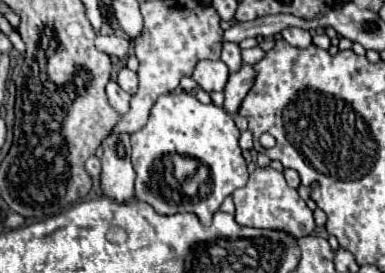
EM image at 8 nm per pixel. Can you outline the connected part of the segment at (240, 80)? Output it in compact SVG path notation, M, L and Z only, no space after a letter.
M246 63L242 65L242 69L238 73L232 73L228 77L228 83L224 87L224 105L222 105L222 109L226 113L230 113L230 115L238 113L242 99L254 85L254 79L256 79L256 71L252 69L252 65L246 65Z

